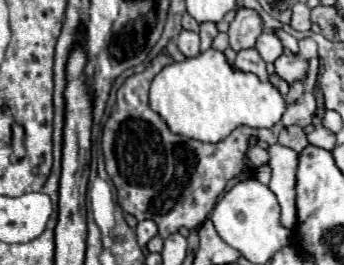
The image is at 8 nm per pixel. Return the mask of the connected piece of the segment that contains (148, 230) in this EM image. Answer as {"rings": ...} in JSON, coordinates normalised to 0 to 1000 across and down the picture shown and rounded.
{"rings":[[[407,834],[395,857],[395,887],[401,887],[401,917],[419,940],[424,917],[459,887],[459,857],[448,849],[448,834]]]}

